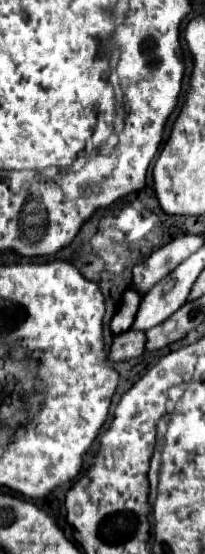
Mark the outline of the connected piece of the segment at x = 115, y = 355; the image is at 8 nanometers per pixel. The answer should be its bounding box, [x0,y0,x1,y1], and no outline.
[108,332,146,362]

